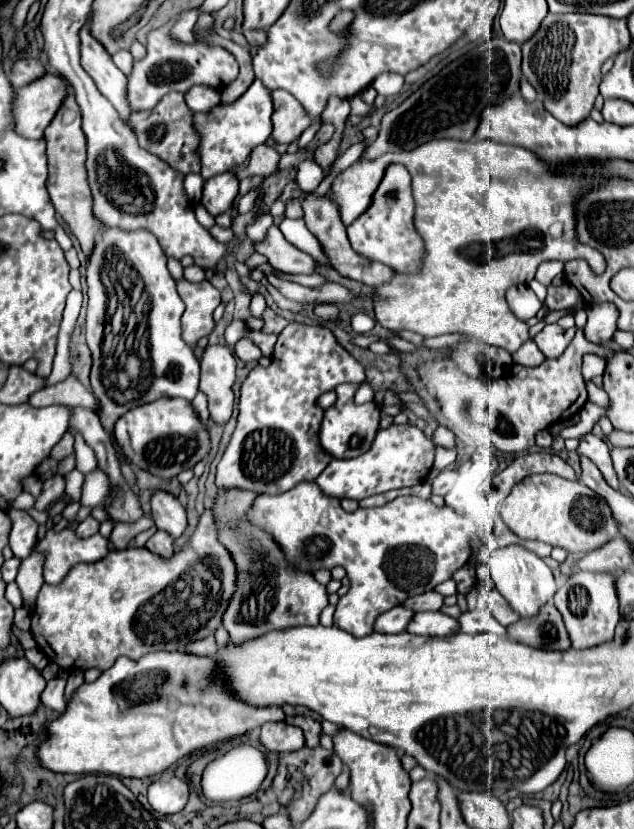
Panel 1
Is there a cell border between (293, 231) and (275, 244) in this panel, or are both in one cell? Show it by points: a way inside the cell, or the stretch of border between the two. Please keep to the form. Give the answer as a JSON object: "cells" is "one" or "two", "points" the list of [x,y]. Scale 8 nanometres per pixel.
{"cells":"two","points":[[279,227],[287,242],[296,246],[299,250],[307,252],[316,261]]}

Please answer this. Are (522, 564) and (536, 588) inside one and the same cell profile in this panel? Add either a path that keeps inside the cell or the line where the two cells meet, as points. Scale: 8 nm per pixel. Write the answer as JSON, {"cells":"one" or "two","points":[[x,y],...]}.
{"cells":"one","points":[[530,575]]}

